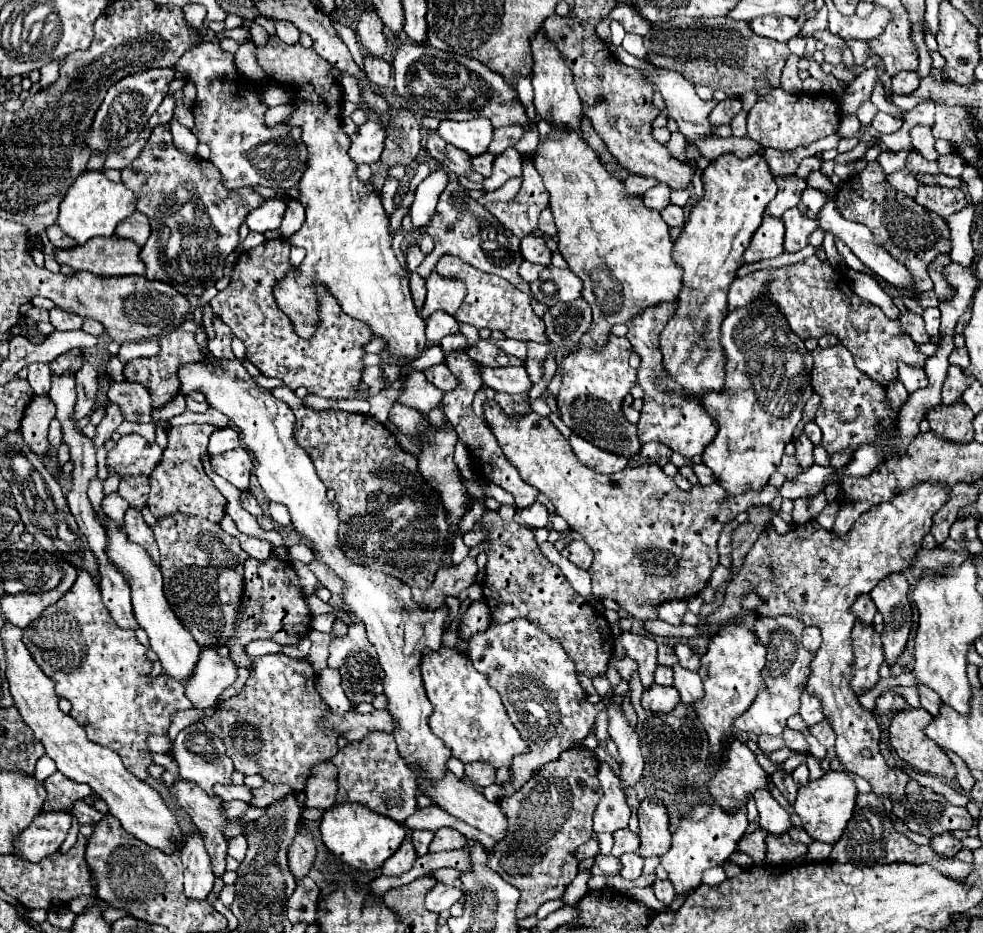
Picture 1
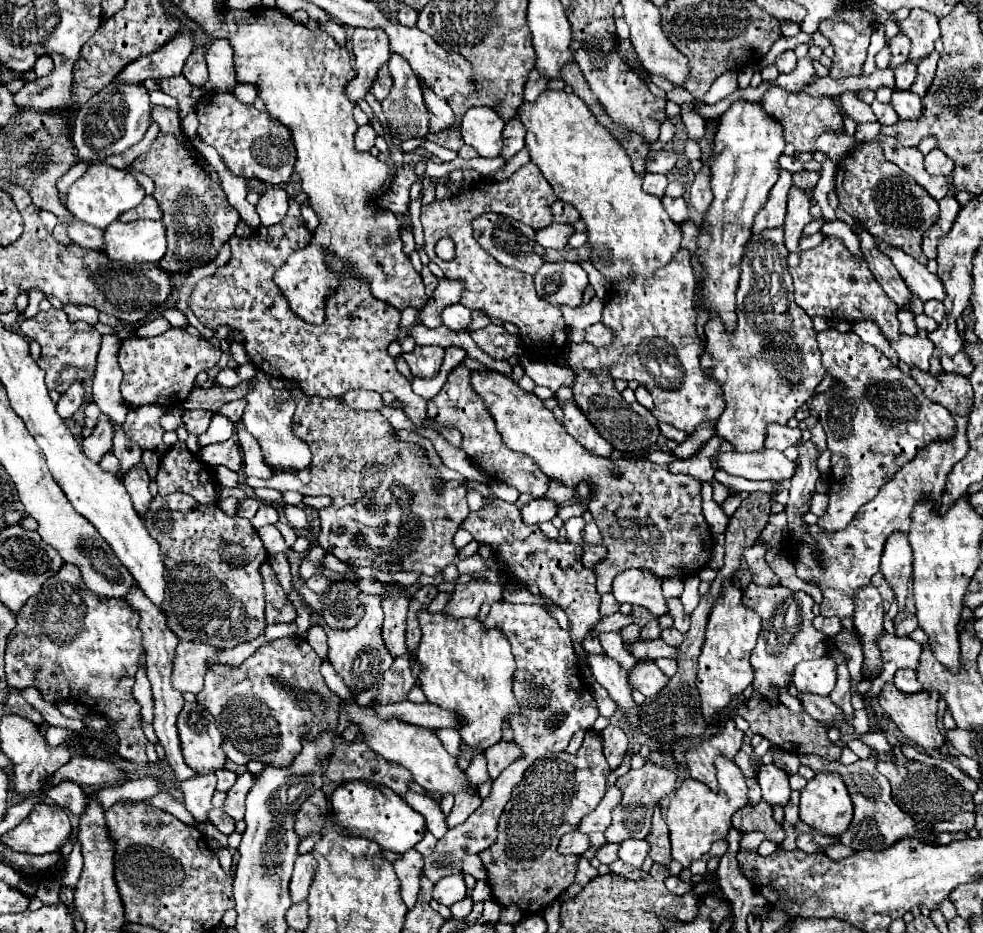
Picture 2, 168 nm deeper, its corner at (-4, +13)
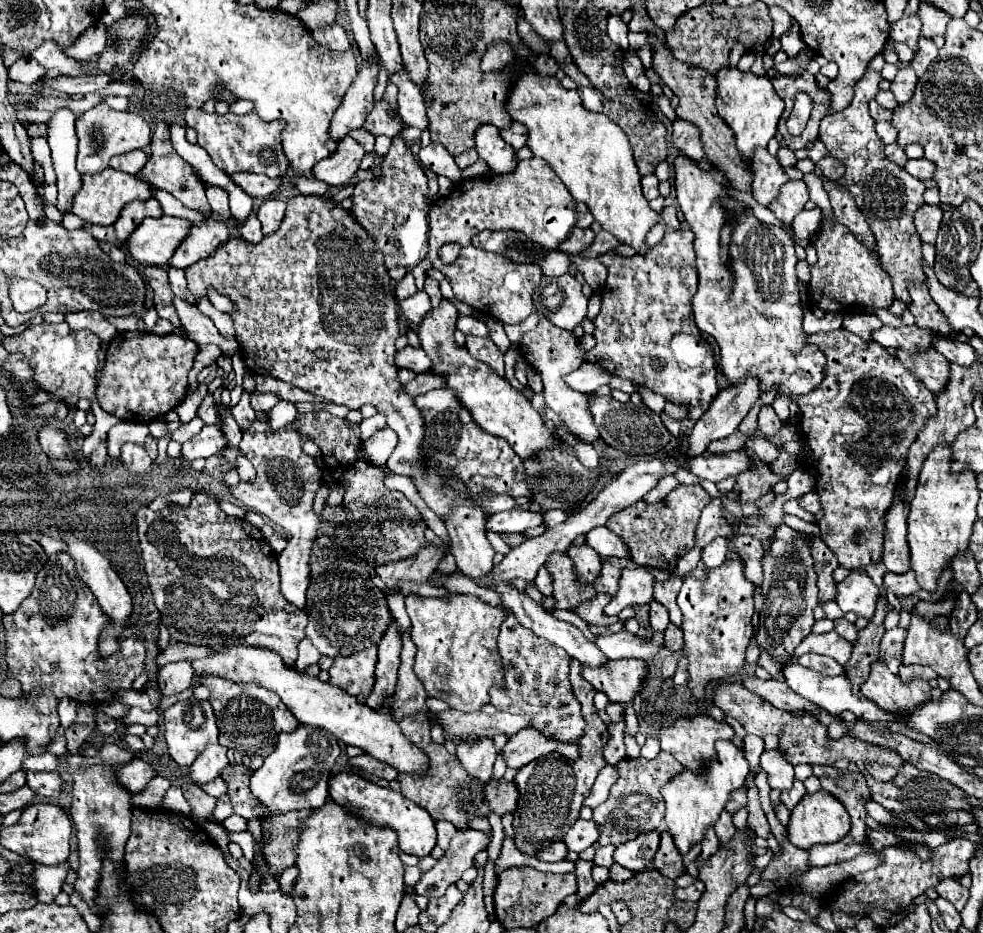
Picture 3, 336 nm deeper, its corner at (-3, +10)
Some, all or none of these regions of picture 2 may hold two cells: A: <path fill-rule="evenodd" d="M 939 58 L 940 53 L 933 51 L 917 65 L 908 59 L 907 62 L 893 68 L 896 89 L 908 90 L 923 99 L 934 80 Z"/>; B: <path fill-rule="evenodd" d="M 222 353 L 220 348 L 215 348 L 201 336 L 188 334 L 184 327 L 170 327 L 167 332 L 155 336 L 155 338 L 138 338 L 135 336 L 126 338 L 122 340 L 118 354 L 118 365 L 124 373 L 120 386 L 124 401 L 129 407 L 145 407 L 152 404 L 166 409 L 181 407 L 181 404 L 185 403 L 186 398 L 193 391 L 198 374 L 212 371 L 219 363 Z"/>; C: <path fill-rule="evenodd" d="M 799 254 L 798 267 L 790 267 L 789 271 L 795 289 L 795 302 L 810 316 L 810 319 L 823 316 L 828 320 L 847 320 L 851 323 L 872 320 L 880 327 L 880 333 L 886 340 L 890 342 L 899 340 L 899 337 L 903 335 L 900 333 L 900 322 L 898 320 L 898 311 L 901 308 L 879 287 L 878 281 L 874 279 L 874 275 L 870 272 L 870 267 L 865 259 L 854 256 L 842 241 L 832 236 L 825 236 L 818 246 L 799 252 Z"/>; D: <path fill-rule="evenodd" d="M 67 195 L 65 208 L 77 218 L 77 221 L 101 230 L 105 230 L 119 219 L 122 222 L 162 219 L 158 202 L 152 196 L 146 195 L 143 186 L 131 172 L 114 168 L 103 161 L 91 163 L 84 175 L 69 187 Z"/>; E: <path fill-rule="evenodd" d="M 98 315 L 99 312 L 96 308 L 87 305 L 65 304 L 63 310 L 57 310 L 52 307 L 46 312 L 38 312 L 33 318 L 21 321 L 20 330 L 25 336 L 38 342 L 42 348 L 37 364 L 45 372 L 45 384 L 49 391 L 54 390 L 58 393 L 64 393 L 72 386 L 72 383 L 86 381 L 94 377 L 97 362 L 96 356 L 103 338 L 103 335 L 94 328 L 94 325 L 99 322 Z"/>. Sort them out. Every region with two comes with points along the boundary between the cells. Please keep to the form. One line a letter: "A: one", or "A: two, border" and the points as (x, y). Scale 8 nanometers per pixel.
A: two, border (917, 65), (916, 77), (909, 87), (910, 90)
B: one
C: one
D: two, border (146, 195), (137, 206), (126, 210), (119, 218)
E: two, border (63, 310), (69, 321), (83, 320), (93, 325)

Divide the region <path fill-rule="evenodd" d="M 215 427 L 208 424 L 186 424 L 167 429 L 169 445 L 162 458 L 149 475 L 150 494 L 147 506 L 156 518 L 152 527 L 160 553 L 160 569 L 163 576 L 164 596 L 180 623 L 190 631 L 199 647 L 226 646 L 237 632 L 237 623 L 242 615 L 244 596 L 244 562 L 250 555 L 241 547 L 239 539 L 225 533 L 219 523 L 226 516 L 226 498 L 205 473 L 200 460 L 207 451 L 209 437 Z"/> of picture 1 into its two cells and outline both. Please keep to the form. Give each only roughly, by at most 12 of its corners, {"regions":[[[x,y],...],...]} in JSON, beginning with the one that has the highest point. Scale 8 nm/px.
{"regions":[[[215,427],[167,429],[149,475],[154,517],[220,523],[226,498],[200,460]],[[158,517],[164,596],[199,647],[226,646],[250,555],[219,523]]]}

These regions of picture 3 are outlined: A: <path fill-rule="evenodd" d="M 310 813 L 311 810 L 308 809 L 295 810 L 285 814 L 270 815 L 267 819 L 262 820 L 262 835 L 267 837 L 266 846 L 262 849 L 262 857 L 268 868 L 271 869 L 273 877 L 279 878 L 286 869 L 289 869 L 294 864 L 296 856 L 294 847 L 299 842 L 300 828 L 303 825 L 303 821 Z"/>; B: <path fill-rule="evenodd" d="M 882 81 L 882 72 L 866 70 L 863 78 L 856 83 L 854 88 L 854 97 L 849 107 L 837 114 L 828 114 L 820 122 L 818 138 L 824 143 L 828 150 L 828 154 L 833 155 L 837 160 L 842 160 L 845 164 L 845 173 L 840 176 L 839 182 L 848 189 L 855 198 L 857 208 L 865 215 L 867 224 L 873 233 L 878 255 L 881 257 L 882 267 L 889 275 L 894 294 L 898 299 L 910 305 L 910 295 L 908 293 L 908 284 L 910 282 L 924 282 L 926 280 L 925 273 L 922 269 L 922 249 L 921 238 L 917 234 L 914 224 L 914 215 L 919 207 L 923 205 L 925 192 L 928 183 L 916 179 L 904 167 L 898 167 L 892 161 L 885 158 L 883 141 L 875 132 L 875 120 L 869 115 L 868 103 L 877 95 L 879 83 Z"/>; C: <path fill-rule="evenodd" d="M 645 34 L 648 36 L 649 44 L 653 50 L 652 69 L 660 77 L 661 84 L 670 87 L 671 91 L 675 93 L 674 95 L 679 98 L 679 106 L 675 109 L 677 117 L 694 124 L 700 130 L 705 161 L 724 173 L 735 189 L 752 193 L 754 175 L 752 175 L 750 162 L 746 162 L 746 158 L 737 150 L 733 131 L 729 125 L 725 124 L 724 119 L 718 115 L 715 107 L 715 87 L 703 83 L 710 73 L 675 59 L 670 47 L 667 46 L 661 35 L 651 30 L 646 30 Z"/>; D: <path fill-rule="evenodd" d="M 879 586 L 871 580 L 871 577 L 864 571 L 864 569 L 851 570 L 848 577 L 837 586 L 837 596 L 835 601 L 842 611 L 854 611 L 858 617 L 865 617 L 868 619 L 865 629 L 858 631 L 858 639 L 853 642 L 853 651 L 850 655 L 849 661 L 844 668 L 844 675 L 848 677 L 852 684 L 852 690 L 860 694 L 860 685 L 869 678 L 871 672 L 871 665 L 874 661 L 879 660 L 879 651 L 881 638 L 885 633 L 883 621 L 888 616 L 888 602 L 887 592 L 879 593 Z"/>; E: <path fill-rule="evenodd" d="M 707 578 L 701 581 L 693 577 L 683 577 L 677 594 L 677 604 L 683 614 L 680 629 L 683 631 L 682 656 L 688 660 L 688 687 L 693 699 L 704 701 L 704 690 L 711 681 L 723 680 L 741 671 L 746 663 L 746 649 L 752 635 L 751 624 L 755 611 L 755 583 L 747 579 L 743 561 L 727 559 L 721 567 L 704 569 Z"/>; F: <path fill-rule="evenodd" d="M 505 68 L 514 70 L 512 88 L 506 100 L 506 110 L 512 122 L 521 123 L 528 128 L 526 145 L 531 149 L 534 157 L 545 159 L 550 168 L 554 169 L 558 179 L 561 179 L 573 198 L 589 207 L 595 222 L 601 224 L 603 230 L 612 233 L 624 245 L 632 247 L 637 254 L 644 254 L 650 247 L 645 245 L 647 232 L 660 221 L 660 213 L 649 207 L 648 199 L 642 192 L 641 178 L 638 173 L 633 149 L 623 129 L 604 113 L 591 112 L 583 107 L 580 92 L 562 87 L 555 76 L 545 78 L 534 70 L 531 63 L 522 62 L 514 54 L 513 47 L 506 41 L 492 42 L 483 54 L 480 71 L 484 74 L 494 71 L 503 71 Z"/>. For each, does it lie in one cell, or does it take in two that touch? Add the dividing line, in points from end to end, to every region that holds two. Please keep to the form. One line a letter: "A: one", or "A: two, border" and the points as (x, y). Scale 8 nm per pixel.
A: one
B: one
C: one
D: two, border (879, 593), (876, 598), (874, 613), (868, 619)
E: one
F: one

